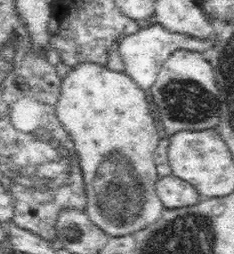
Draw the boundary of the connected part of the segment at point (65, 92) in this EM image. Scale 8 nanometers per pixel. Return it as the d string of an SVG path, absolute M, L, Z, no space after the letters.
M84 64L76 68L75 71L67 73L62 79L62 93L57 103L56 117L61 128L63 128L67 136L71 138L71 143L74 145L78 157L80 170L84 179L84 187L86 188L87 207L85 207L84 211L94 224L104 230L105 233L109 234L110 238L129 237L129 235L137 233L138 230L147 229L147 225L159 221L161 215L166 211L166 208L163 206L163 203L158 200L157 193L154 191L154 183L159 178L157 162L154 160L154 157L157 155L160 139L159 135L156 133L157 125L155 125L155 121L153 121L153 117L151 117L151 111L149 111L149 99L148 94L141 90L137 84L131 80L131 77L123 72L111 71L107 67L103 68L103 66L97 64Z

